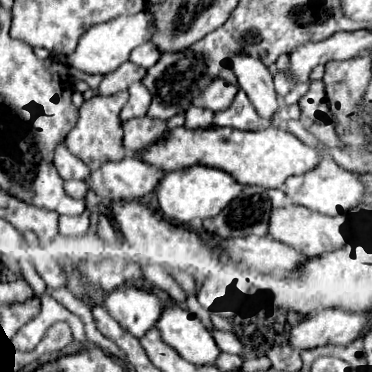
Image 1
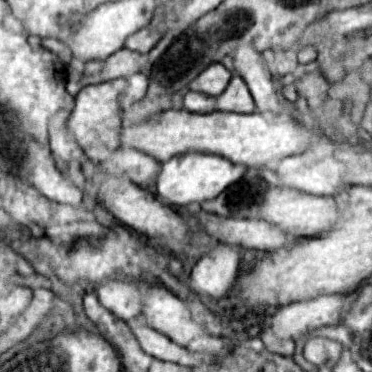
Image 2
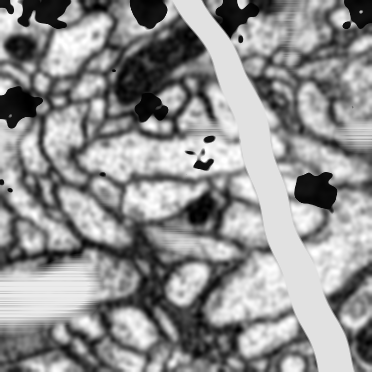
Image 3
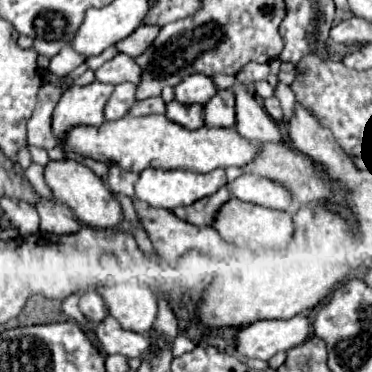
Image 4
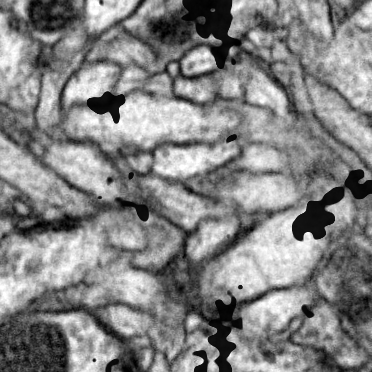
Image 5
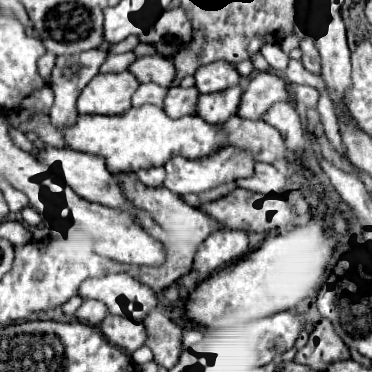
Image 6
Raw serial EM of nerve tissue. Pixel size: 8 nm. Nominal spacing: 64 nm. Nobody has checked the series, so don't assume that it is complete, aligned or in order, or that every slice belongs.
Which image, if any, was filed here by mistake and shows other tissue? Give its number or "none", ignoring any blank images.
none

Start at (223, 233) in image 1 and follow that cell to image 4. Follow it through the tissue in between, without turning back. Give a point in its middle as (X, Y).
(201, 214)

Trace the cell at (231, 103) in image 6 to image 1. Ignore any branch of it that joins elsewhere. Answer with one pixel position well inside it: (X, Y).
(197, 118)

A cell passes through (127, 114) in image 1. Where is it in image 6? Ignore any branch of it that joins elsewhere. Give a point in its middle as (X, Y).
(148, 94)

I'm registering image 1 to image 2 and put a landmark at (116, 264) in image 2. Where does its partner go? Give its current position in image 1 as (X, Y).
(127, 277)

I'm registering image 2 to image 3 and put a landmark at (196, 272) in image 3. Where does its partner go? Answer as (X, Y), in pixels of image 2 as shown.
(226, 255)

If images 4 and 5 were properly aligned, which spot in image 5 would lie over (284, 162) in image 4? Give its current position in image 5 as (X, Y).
(295, 126)

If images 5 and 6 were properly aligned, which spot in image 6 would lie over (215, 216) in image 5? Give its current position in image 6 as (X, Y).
(224, 234)

